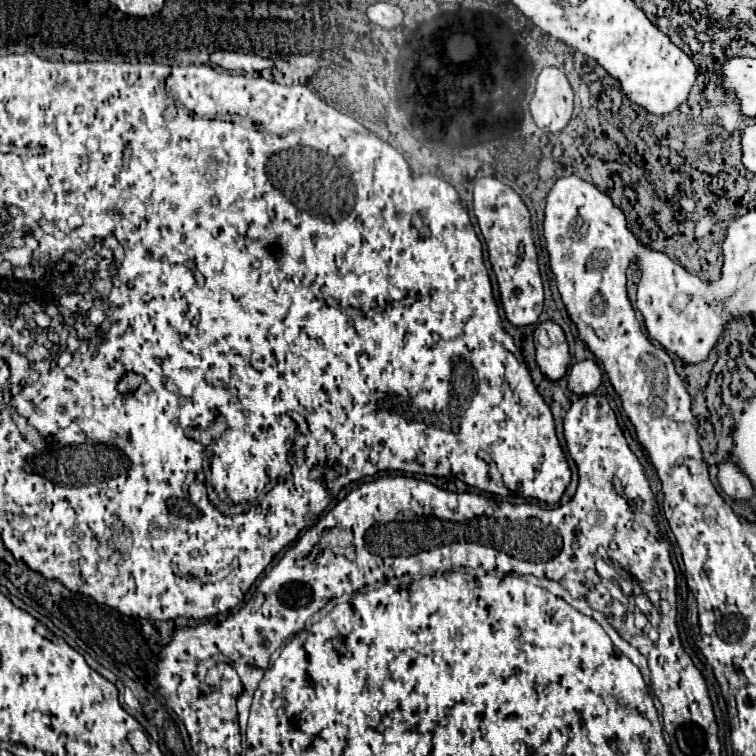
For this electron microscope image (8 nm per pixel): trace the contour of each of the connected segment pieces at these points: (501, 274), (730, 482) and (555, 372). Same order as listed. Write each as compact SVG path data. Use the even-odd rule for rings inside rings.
M479 178L473 190L473 214L489 250L489 262L497 276L505 316L515 326L535 324L543 310L543 280L531 232L531 216L521 196L495 178Z
M731 462L719 466L719 482L721 482L723 492L731 498L743 500L753 494L753 486L751 486L749 478Z
M553 320L541 322L535 330L535 348L537 348L537 364L549 380L559 380L561 376L565 376L565 372L569 368L569 344L567 344L565 332L559 324L555 324ZM539 330L547 330L547 334L551 338L549 348L543 348L537 342Z

